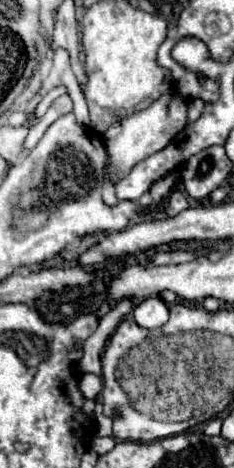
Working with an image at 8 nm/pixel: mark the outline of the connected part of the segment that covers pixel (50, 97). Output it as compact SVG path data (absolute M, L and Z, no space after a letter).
M58 86L52 89L38 104L36 110L35 110L35 118L34 125L36 125L42 117L47 112L49 105L52 104L52 102L56 99L56 97L61 96L62 94L66 93L67 89L65 86Z

